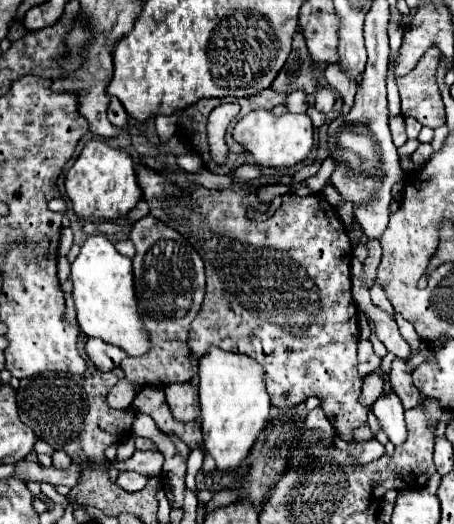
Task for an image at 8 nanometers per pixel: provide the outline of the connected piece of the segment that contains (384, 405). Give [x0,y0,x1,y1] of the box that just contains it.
[374,391,406,445]

